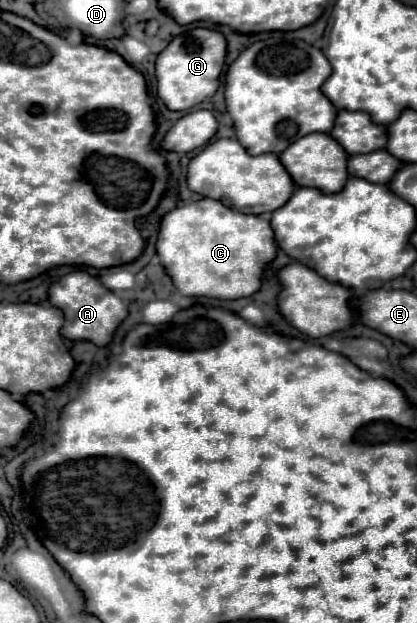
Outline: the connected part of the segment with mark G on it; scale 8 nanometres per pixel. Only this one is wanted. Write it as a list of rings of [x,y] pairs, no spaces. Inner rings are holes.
[[[192,29],[176,35],[168,47],[156,57],[156,85],[158,97],[170,111],[186,111],[206,99],[218,89],[218,79],[224,69],[226,41],[222,33],[210,29]]]

